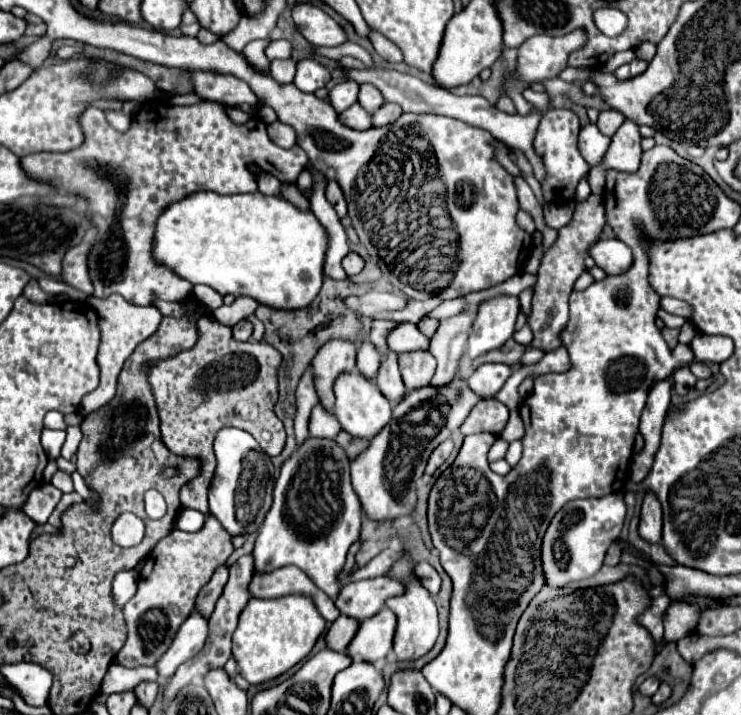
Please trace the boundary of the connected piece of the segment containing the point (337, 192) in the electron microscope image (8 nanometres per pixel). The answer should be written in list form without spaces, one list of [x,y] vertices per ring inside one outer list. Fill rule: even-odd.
[[[330,182],[326,186],[326,198],[334,206],[338,218],[344,218],[346,216],[346,200],[344,200],[344,194],[342,194],[342,190],[340,190],[340,186],[336,182]]]

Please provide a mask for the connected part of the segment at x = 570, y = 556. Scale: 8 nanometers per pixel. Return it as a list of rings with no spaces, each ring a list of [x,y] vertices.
[[[622,492],[602,498],[582,498],[568,502],[550,522],[546,540],[542,542],[542,562],[550,586],[568,586],[576,580],[594,576],[604,562],[608,546],[620,536],[626,518],[626,502]]]

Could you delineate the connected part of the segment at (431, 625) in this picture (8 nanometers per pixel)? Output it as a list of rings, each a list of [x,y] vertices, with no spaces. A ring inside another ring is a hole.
[[[404,554],[386,572],[386,576],[404,584],[404,594],[386,600],[386,608],[390,608],[398,618],[398,626],[396,626],[396,634],[394,634],[394,652],[396,652],[398,660],[416,660],[416,658],[424,656],[438,638],[436,604],[434,604],[430,592],[420,584],[420,578],[414,574],[414,566],[416,566],[416,562],[408,554]]]

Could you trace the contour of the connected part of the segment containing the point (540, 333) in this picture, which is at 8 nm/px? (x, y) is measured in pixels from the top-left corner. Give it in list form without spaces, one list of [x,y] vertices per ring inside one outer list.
[[[590,194],[590,198],[586,202],[576,206],[572,222],[558,230],[558,240],[544,254],[544,260],[536,274],[538,280],[536,280],[534,296],[532,296],[532,310],[528,314],[528,326],[534,332],[534,340],[532,340],[534,348],[542,348],[542,350],[550,352],[562,344],[560,334],[566,328],[568,318],[570,318],[568,298],[572,294],[572,286],[574,286],[576,278],[586,270],[584,258],[588,256],[588,248],[594,244],[594,240],[598,240],[598,234],[604,224],[606,224],[606,216],[604,216],[604,208],[602,208],[602,196]]]

